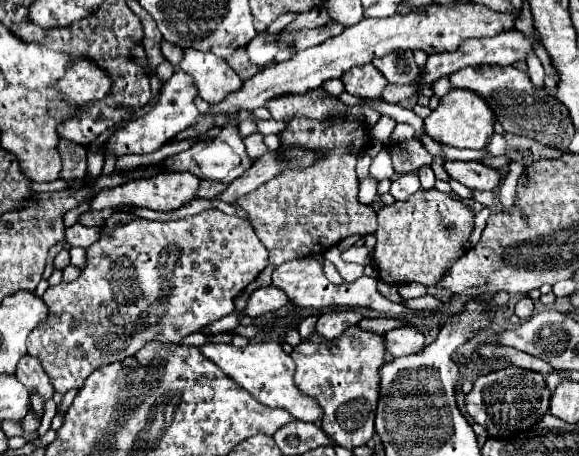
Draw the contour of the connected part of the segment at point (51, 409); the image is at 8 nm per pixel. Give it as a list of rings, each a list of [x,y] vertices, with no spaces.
[[[50,399],[45,402],[44,409],[45,413],[43,415],[41,425],[38,428],[39,436],[42,436],[50,429],[51,421],[54,415],[57,413],[57,405],[53,401],[53,399]]]

